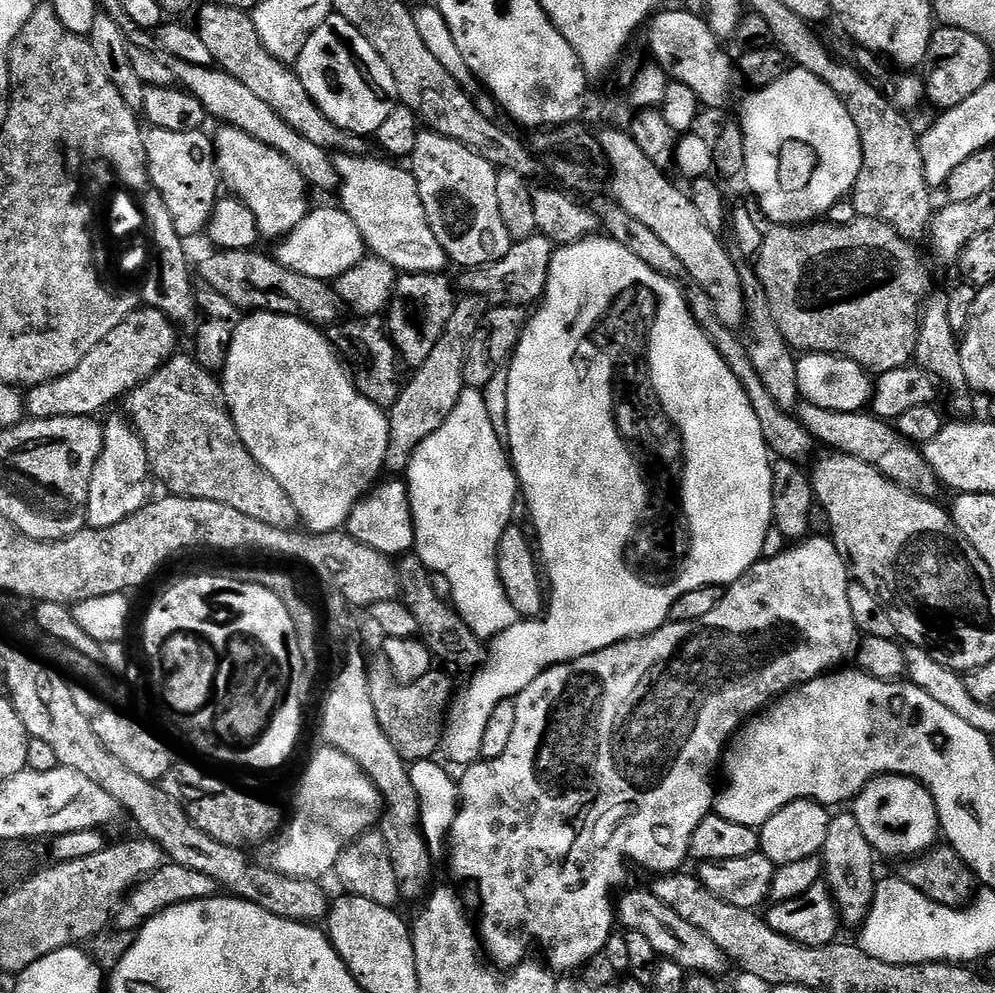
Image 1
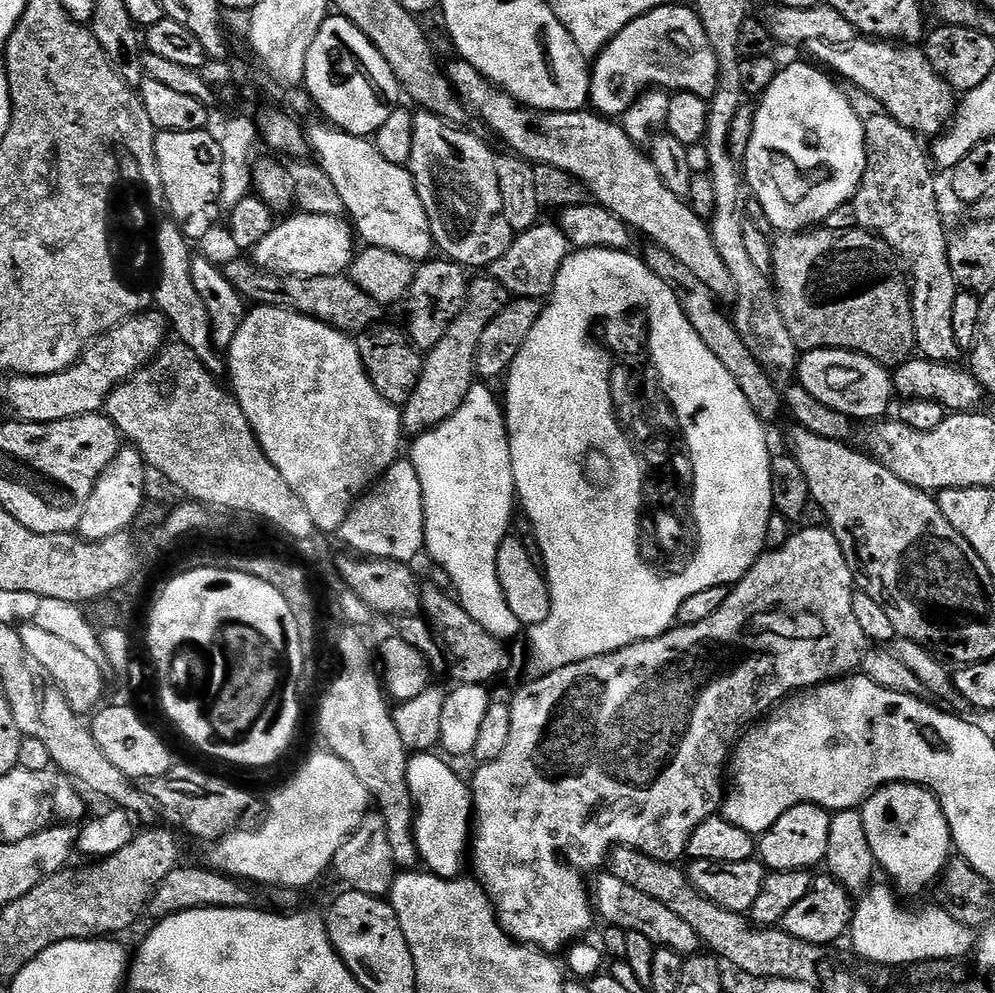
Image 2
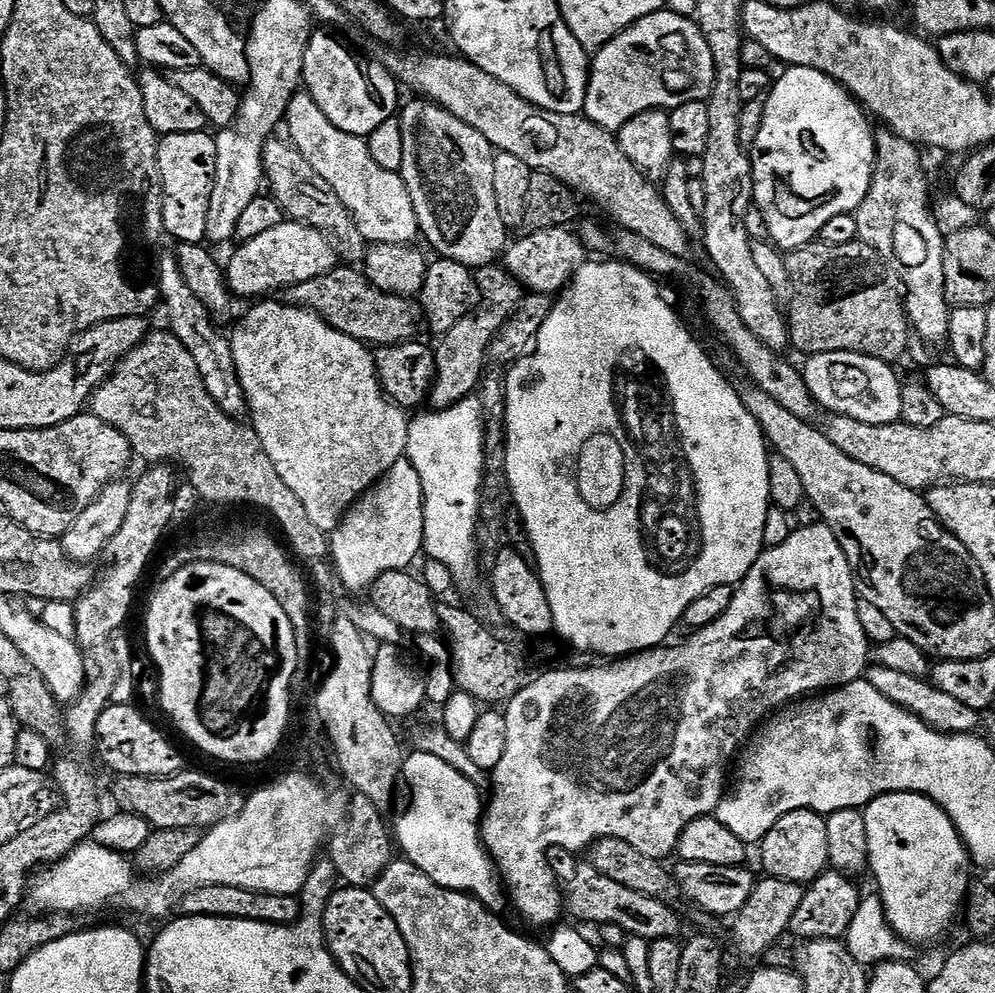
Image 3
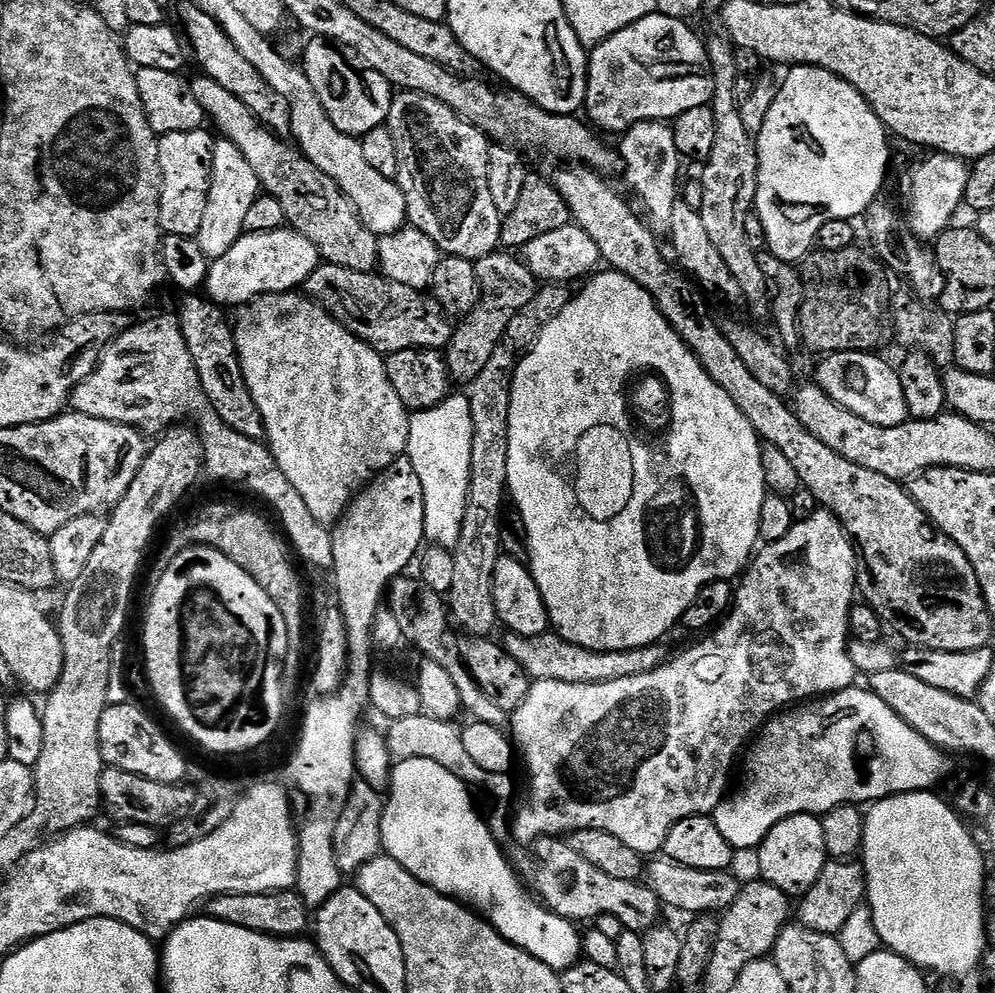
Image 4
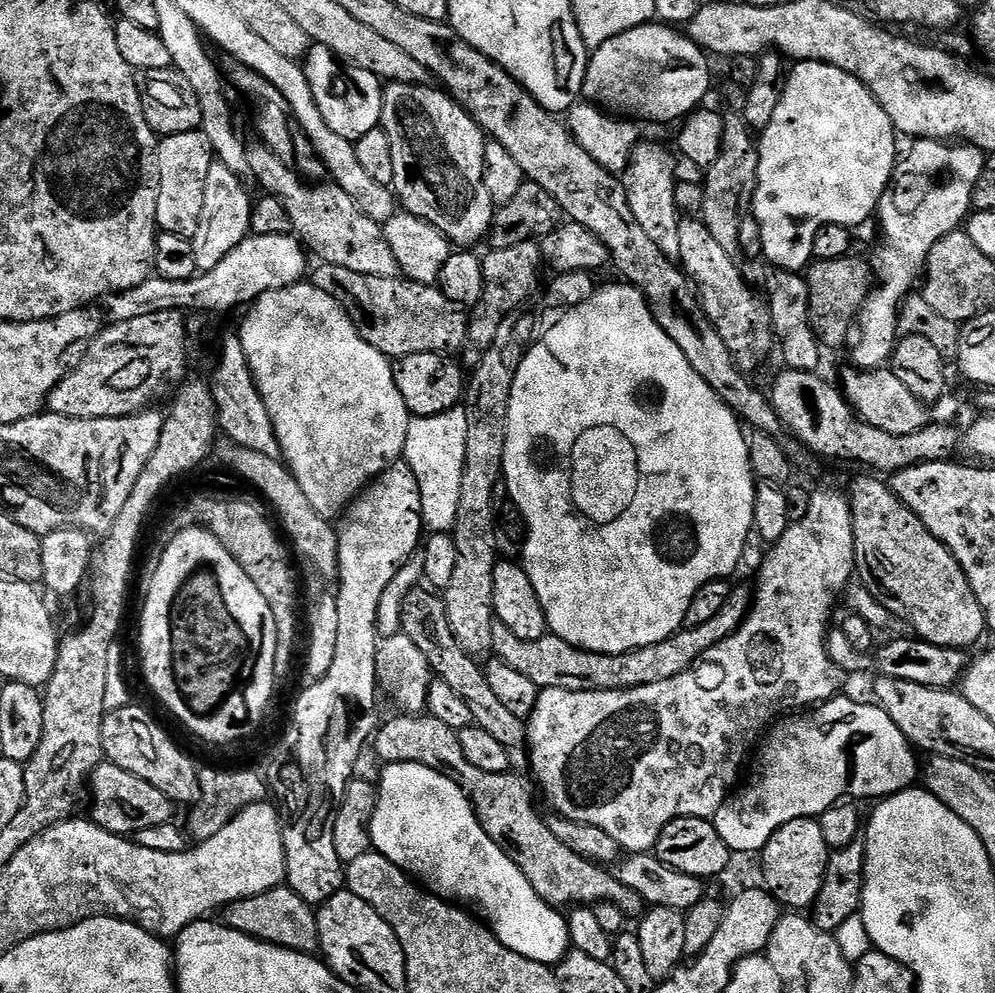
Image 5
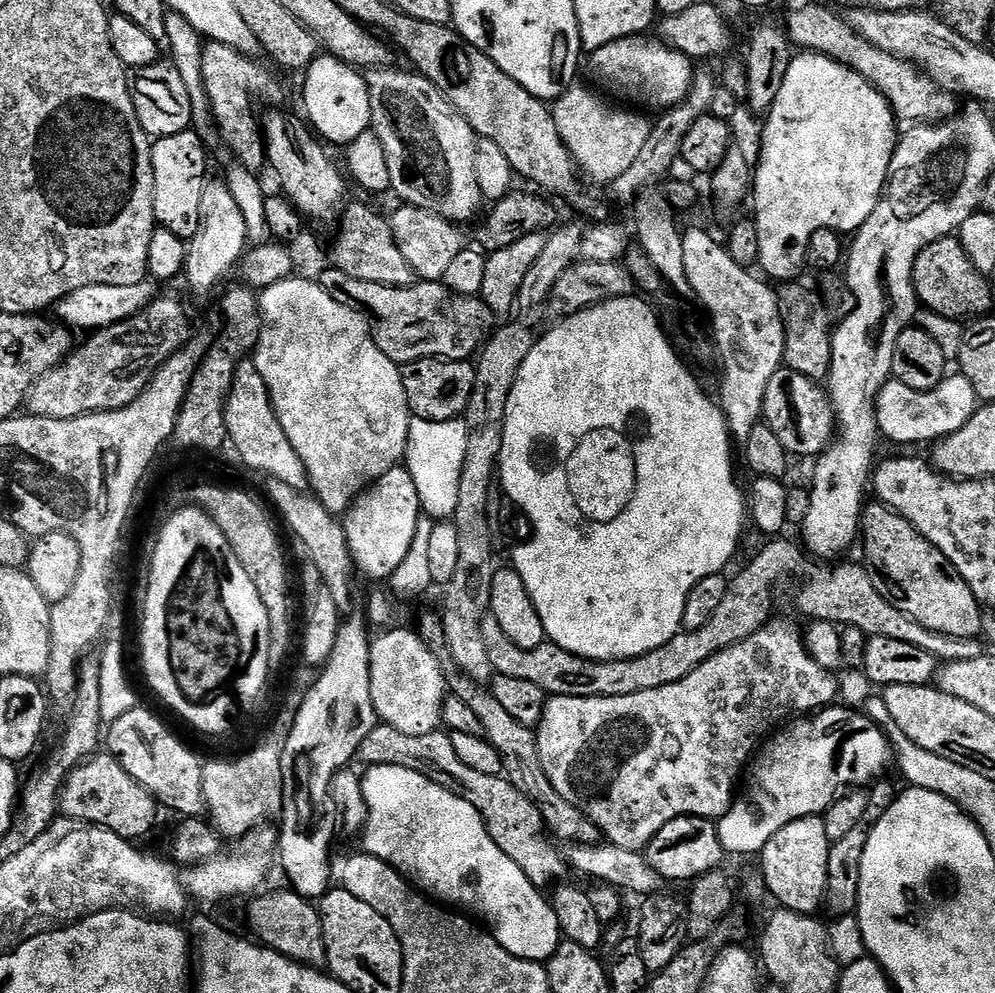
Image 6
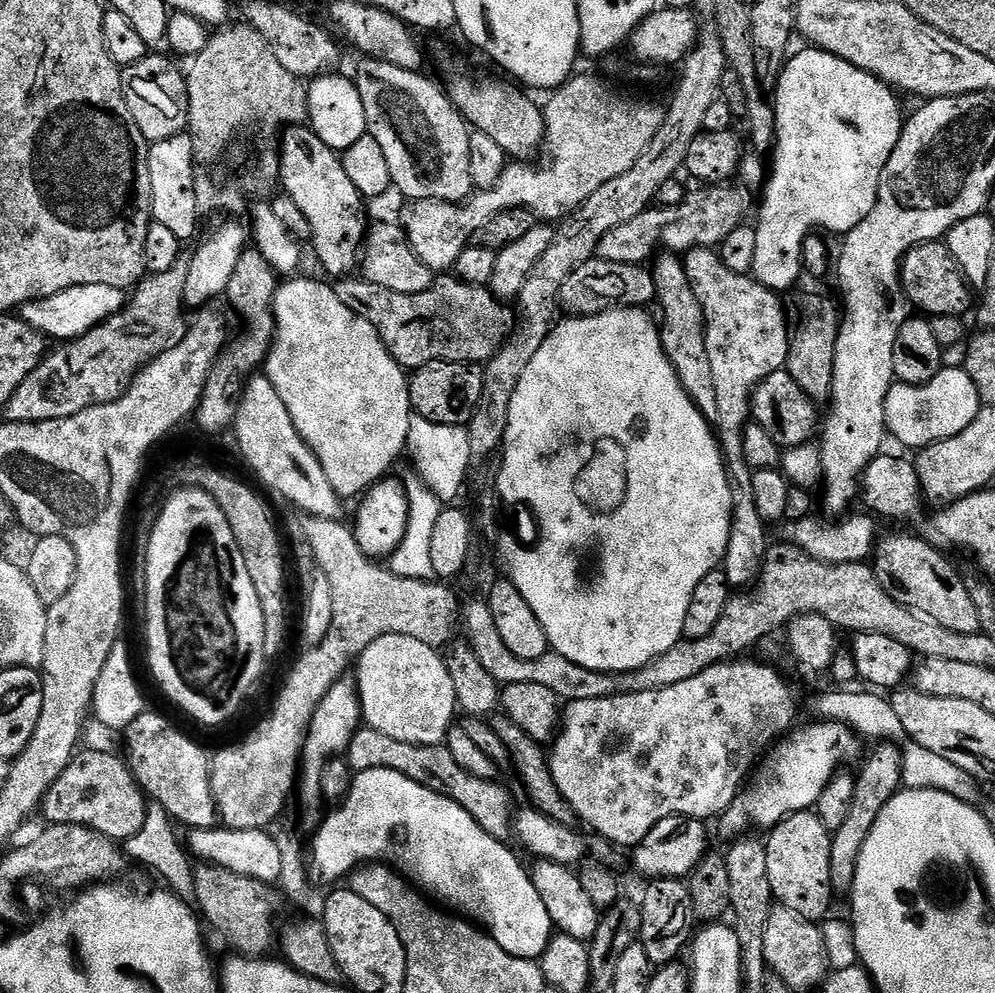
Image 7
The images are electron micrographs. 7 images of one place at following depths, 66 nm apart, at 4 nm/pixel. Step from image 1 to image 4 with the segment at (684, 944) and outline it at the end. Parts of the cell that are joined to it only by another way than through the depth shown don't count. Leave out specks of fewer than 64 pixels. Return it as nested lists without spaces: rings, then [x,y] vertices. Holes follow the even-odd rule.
[[[541,836],[531,845],[536,860],[528,864],[528,872],[536,883],[534,892],[544,907],[558,914],[563,920],[595,922],[602,914],[619,918],[626,932],[646,933],[661,919],[662,905],[654,890],[647,883],[602,874],[590,862],[584,861],[575,850],[570,850],[567,839]]]

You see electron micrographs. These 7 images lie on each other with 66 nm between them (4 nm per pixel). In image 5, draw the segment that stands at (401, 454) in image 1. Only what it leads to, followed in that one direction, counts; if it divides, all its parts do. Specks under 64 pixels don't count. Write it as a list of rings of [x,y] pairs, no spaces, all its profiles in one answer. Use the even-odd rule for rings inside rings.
[[[535,239],[506,249],[491,249],[488,254],[489,256],[485,255],[482,259],[482,278],[484,279],[482,298],[476,307],[471,309],[468,340],[462,349],[462,364],[468,370],[476,368],[478,362],[482,362],[482,354],[490,350],[490,342],[494,342],[500,327],[517,311],[515,308],[527,300],[536,286],[536,275],[540,272],[540,264],[542,268],[542,248]]]

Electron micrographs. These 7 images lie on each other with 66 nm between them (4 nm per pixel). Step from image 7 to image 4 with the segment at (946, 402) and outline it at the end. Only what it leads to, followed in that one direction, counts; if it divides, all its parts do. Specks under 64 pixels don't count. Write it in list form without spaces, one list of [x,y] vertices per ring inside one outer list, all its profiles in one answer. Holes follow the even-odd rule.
[[[834,352],[823,357],[816,368],[815,383],[819,384],[838,406],[874,422],[874,426],[898,426],[910,419],[899,374],[880,354],[870,352]]]

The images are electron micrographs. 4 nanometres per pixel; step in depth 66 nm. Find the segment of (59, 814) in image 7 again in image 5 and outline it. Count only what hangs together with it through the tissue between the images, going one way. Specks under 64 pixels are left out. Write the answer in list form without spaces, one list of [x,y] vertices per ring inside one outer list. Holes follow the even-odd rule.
[[[107,762],[99,764],[90,777],[90,796],[91,792],[92,823],[116,836],[132,838],[142,830],[173,823],[174,801],[166,794],[162,794],[158,786],[150,786],[150,782],[142,782],[138,774],[130,774],[130,770],[122,770],[122,766],[114,766]]]

